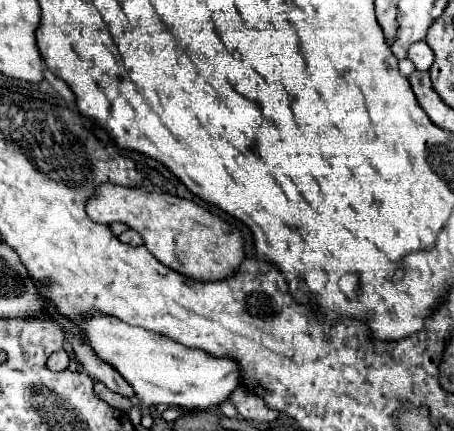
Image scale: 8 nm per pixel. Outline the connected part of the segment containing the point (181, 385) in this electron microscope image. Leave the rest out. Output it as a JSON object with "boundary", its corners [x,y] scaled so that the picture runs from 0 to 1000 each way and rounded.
{"boundary":[[[216,726],[172,759],[216,828],[238,838],[291,893],[313,940],[361,935],[414,954],[471,949],[498,935],[524,893],[533,893],[515,833],[480,833],[458,814],[401,805],[401,796],[322,768],[317,759],[291,759],[242,731]]]}

